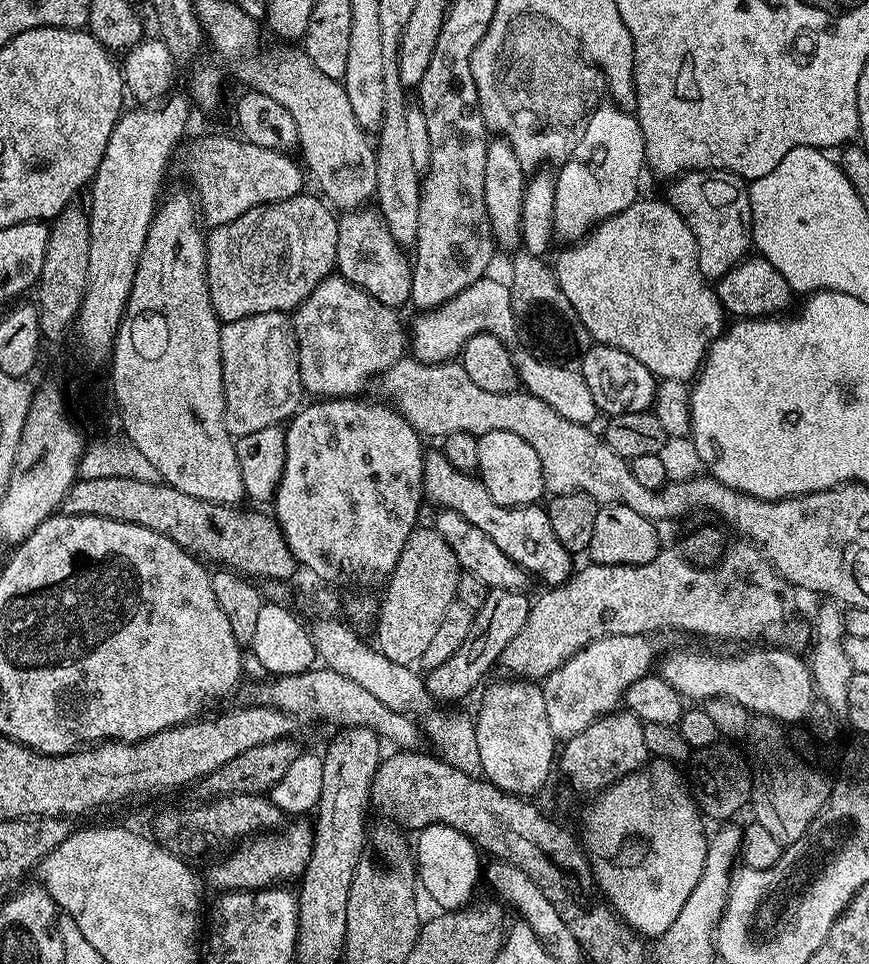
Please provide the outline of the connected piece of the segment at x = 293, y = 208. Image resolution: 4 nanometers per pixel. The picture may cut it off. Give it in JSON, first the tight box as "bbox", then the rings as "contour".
{"bbox":[207,194,338,321],"contour":[[[301,194],[246,210],[234,222],[215,225],[207,233],[210,302],[221,321],[241,320],[267,312],[291,313],[327,276],[333,275],[338,254],[338,216],[319,195]]]}

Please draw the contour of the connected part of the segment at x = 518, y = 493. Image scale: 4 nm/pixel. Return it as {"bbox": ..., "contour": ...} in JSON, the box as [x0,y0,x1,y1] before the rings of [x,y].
{"bbox":[478,430,546,508],"contour":[[[494,430],[490,434],[482,434],[478,438],[478,475],[480,481],[486,486],[486,490],[490,494],[490,498],[494,502],[498,502],[502,506],[510,506],[517,508],[523,504],[535,504],[541,498],[540,495],[545,495],[546,489],[544,486],[544,479],[542,478],[542,462],[538,462],[538,454],[534,454],[534,446],[530,446],[530,442],[522,442],[522,438],[518,438],[518,434],[510,434],[506,430]]]}

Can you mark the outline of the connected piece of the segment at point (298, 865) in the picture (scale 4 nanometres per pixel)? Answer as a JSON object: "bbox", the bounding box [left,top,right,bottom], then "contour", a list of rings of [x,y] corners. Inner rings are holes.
{"bbox":[208,823,313,893],"contour":[[[285,823],[275,832],[266,832],[255,838],[248,838],[233,850],[229,856],[221,858],[208,868],[208,884],[217,888],[217,893],[240,892],[257,888],[271,888],[295,881],[304,875],[312,853],[313,825]]]}

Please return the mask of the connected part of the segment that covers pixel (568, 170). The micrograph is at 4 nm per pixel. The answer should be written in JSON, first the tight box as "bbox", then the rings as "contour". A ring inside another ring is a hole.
{"bbox":[552,106,645,242],"contour":[[[602,106],[601,108],[591,109],[590,115],[587,119],[587,123],[584,126],[584,133],[581,136],[581,140],[576,146],[574,146],[574,150],[571,152],[571,154],[569,154],[568,159],[563,161],[563,163],[559,165],[560,173],[555,173],[554,179],[556,183],[556,189],[554,190],[552,231],[557,237],[559,237],[560,235],[562,239],[568,240],[564,242],[579,241],[581,238],[587,236],[588,233],[591,232],[592,229],[595,228],[601,220],[605,220],[606,218],[610,218],[614,214],[618,214],[622,210],[626,210],[638,199],[639,192],[636,191],[638,191],[640,188],[640,168],[642,172],[642,169],[645,167],[644,139],[642,138],[642,130],[640,129],[640,124],[638,123],[638,121],[636,121],[635,115],[633,115],[631,111],[623,112],[623,110],[624,108],[620,106]]]}

